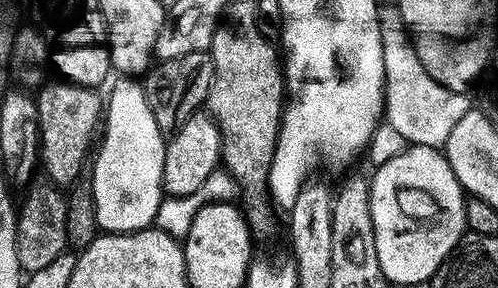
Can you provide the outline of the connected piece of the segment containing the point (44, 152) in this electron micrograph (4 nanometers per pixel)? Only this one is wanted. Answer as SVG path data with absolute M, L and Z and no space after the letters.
M60 77L46 82L36 92L37 112L39 113L39 129L41 130L40 166L45 167L48 182L58 185L71 185L79 177L79 173L86 166L85 158L89 155L89 142L93 139L93 130L98 130L103 119L103 99L97 96L98 92L92 87L84 87L78 83L70 83Z

